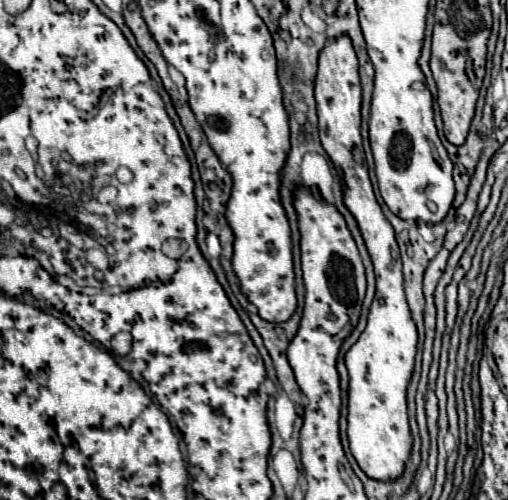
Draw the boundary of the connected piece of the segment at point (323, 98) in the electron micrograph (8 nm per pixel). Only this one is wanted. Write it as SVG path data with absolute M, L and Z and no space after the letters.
M340 36L320 52L316 74L316 102L320 116L320 140L344 182L344 204L352 212L362 232L364 244L376 272L376 296L370 306L368 326L360 340L348 350L346 366L350 374L348 390L348 440L358 466L372 480L398 480L412 450L412 434L406 412L406 388L414 372L418 344L416 324L410 316L402 288L402 262L394 228L376 202L360 136L360 78L358 58L350 38Z

